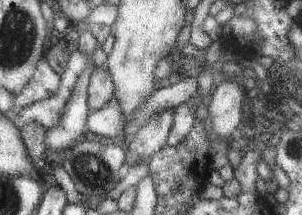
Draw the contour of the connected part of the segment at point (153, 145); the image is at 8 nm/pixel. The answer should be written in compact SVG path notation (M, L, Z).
M175 109L154 116L152 121L134 136L129 145L126 167L132 166L138 161L150 161L158 152L168 146L174 120Z

